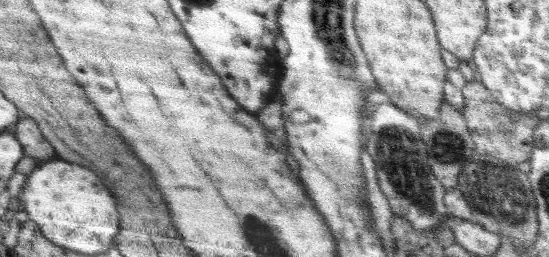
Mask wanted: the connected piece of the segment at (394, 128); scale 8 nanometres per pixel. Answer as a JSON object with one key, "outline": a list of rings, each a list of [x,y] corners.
{"outline":[[[378,104],[372,118],[366,122],[365,132],[365,149],[375,162],[380,191],[387,198],[392,213],[410,221],[416,231],[440,227],[449,214],[444,204],[446,189],[430,169],[417,117],[392,104]]]}

